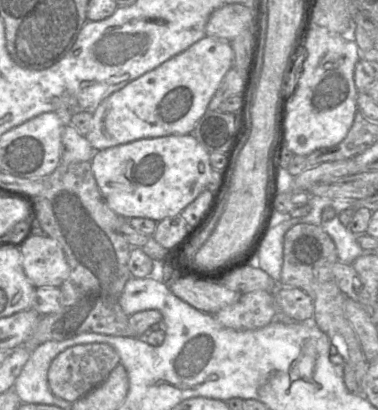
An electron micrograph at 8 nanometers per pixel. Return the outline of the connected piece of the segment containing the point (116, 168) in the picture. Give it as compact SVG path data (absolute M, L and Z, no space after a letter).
M189 133L139 139L95 151L91 166L104 200L115 213L124 219L139 217L159 222L167 217L180 215L206 189L213 170L209 156L210 153Z

